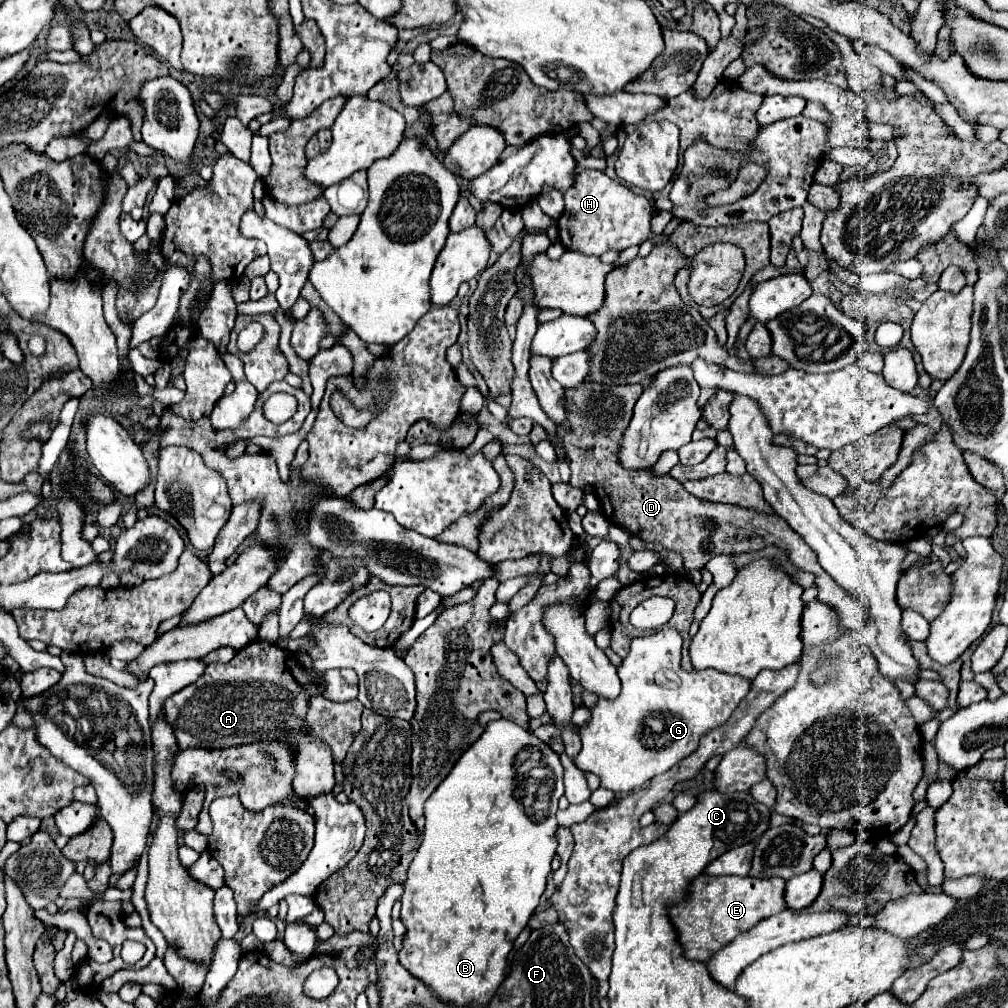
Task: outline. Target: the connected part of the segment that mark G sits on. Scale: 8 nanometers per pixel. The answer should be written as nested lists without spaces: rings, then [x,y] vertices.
[[[663,628],[651,636],[633,638],[631,650],[623,664],[617,668],[621,678],[621,694],[615,700],[599,700],[597,706],[591,710],[591,720],[587,726],[581,726],[581,752],[575,758],[575,766],[583,772],[593,772],[599,776],[601,786],[613,790],[615,794],[631,792],[637,786],[643,786],[657,774],[671,770],[683,758],[691,756],[699,740],[725,724],[729,716],[735,712],[739,702],[751,690],[751,680],[735,674],[725,674],[717,670],[699,670],[699,672],[685,672],[681,667],[681,650],[683,639],[675,628]]]

